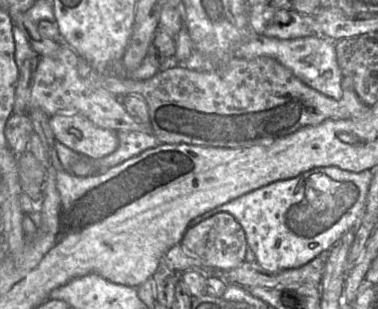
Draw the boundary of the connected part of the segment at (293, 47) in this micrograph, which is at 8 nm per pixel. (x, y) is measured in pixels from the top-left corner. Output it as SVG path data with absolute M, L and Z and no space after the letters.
M311 35L295 39L278 39L258 36L256 39L242 44L234 51L234 57L253 59L261 56L271 57L311 88L322 94L339 100L343 96L342 74L337 62L336 42L322 35Z

